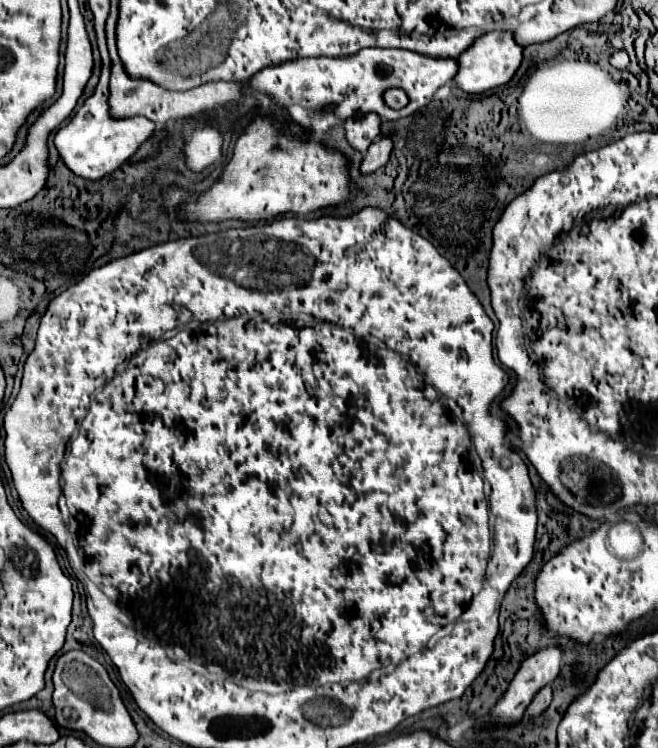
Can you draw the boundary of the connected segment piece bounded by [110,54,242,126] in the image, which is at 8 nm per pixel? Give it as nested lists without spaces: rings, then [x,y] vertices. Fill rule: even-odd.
[[[110,54],[110,112],[116,118],[126,118],[126,116],[146,116],[148,120],[152,120],[156,126],[166,124],[168,120],[176,120],[176,118],[186,118],[192,114],[198,114],[202,110],[206,110],[208,106],[216,106],[218,102],[232,102],[234,98],[240,96],[242,90],[242,82],[212,82],[212,84],[204,84],[186,92],[172,92],[172,90],[164,90],[156,84],[152,84],[150,80],[132,80],[124,70],[122,70],[122,62],[118,58],[118,54]]]

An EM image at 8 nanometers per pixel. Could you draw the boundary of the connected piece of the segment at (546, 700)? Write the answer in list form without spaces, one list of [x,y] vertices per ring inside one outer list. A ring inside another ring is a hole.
[[[544,686],[544,688],[534,696],[532,704],[528,706],[528,714],[530,714],[530,716],[542,714],[542,712],[550,706],[550,702],[552,702],[552,688],[550,688],[550,686]]]

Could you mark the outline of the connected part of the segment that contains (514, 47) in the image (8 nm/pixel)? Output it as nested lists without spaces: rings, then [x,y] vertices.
[[[490,32],[478,38],[470,46],[470,50],[462,52],[462,58],[456,58],[456,62],[458,62],[458,74],[454,78],[456,88],[464,90],[466,94],[480,94],[496,86],[508,84],[512,80],[522,62],[522,46],[514,42],[514,36],[510,32]]]

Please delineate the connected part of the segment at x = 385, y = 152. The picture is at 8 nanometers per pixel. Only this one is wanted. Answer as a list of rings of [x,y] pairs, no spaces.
[[[376,140],[368,148],[362,164],[360,164],[360,174],[374,174],[378,168],[382,168],[392,152],[392,140]]]

